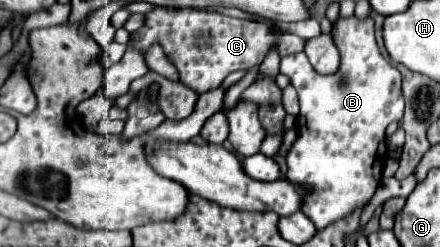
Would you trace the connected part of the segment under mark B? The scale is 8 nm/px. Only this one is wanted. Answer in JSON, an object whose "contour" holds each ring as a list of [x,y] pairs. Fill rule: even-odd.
{"contour":[[[339,16],[331,28],[333,42],[341,54],[341,64],[335,74],[319,74],[309,64],[305,52],[287,54],[281,58],[279,72],[291,78],[301,102],[301,112],[297,116],[297,140],[287,152],[287,178],[291,182],[301,182],[313,186],[313,194],[307,196],[301,212],[307,214],[317,230],[325,228],[333,220],[347,216],[355,206],[363,206],[375,194],[381,170],[387,160],[385,146],[385,128],[391,122],[399,122],[403,116],[403,92],[401,92],[401,74],[393,68],[379,52],[375,42],[375,22],[371,16],[359,20],[357,16],[343,18]]]}

